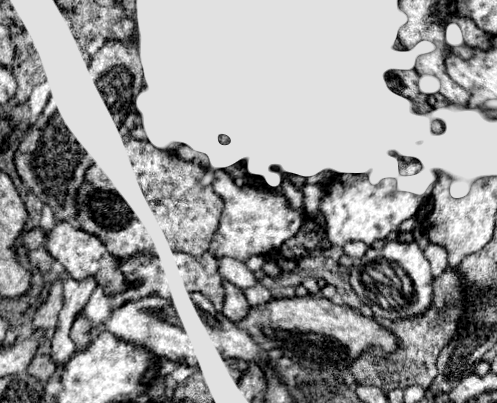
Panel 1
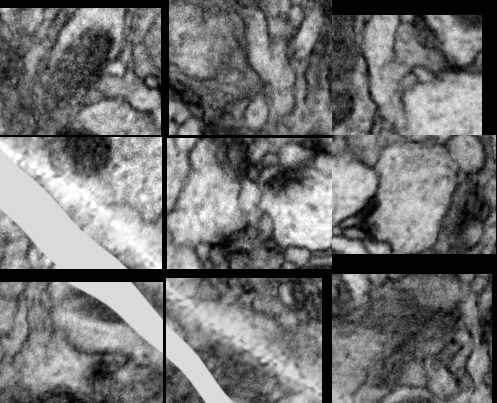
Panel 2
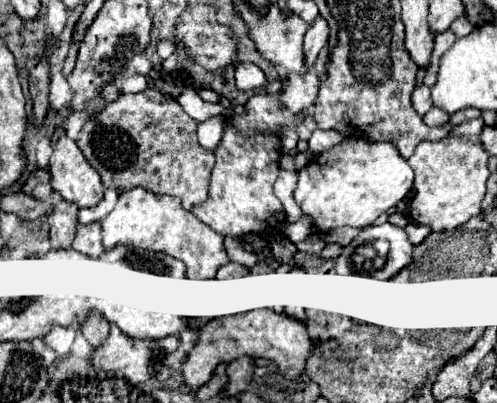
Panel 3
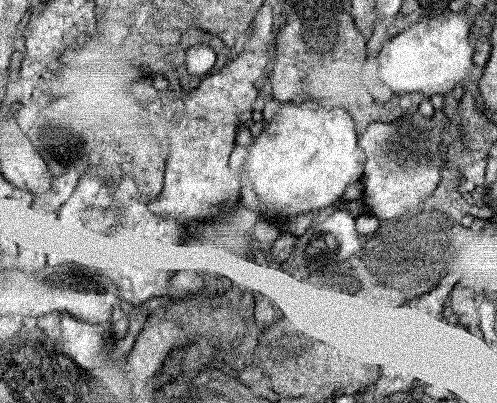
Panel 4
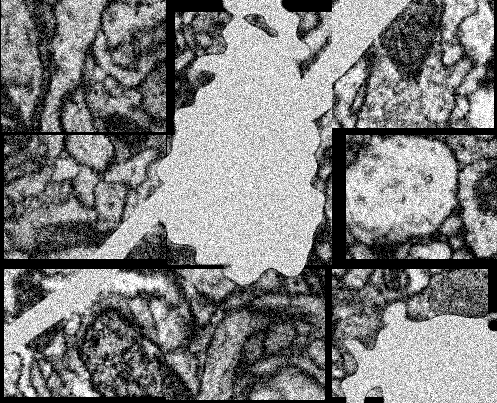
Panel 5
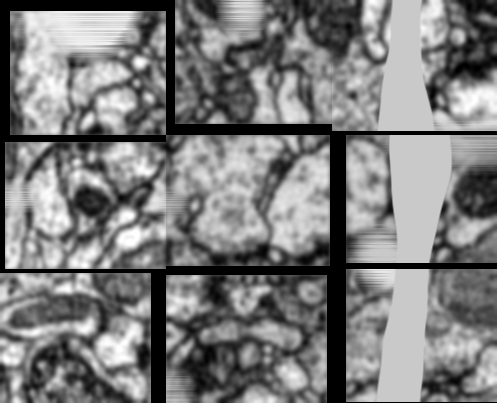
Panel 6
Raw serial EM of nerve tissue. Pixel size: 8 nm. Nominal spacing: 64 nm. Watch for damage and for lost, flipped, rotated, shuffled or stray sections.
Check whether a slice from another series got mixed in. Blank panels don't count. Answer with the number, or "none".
none

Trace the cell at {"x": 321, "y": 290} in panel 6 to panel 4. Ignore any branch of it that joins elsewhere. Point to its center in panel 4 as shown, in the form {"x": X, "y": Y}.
{"x": 283, "y": 248}

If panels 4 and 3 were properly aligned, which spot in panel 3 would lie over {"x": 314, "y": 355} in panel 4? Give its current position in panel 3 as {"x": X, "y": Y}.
{"x": 369, "y": 363}

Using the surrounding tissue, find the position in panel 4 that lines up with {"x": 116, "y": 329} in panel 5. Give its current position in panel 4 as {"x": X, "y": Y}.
{"x": 31, "y": 347}

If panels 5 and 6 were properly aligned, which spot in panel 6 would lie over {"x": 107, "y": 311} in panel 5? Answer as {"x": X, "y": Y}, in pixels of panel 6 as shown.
{"x": 53, "y": 359}

